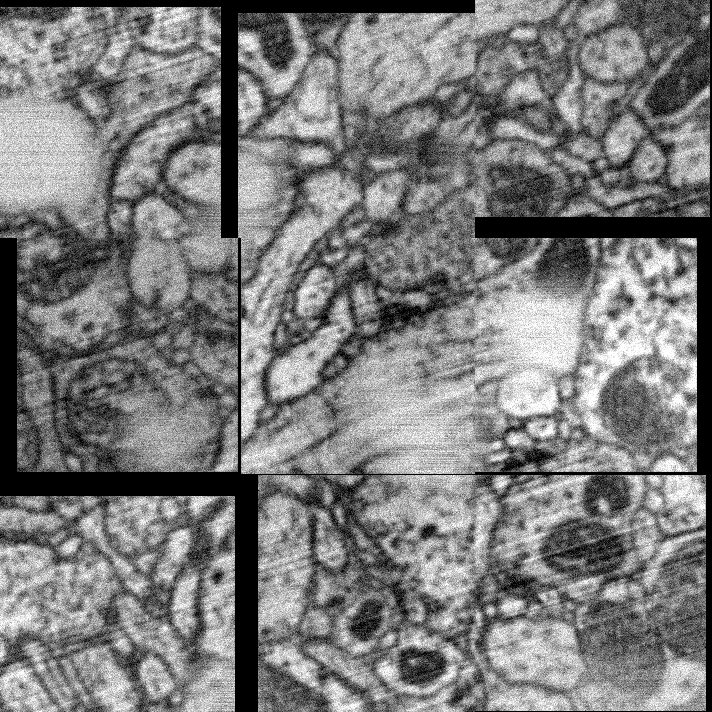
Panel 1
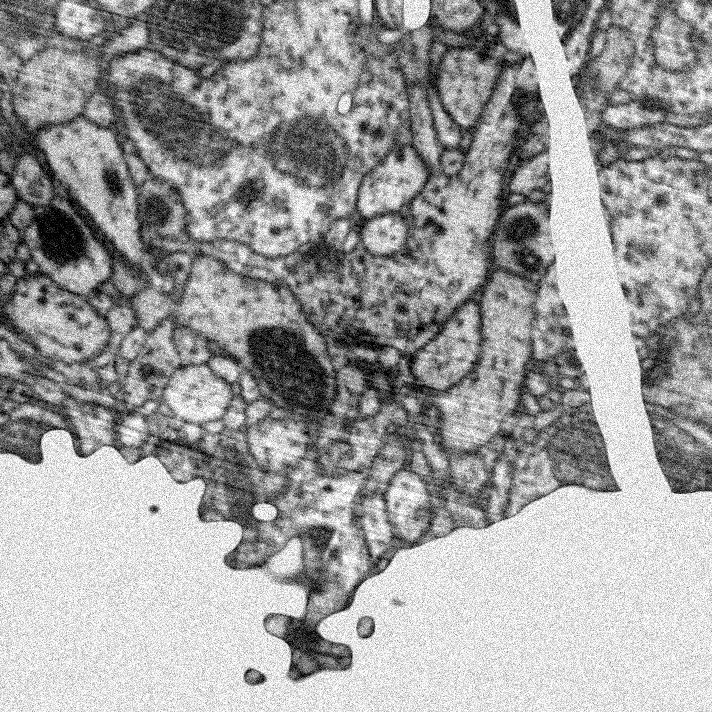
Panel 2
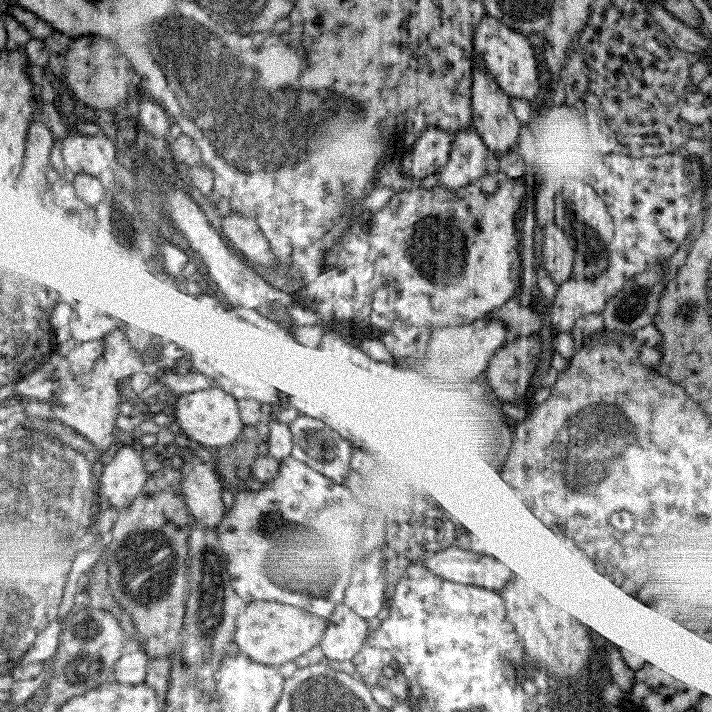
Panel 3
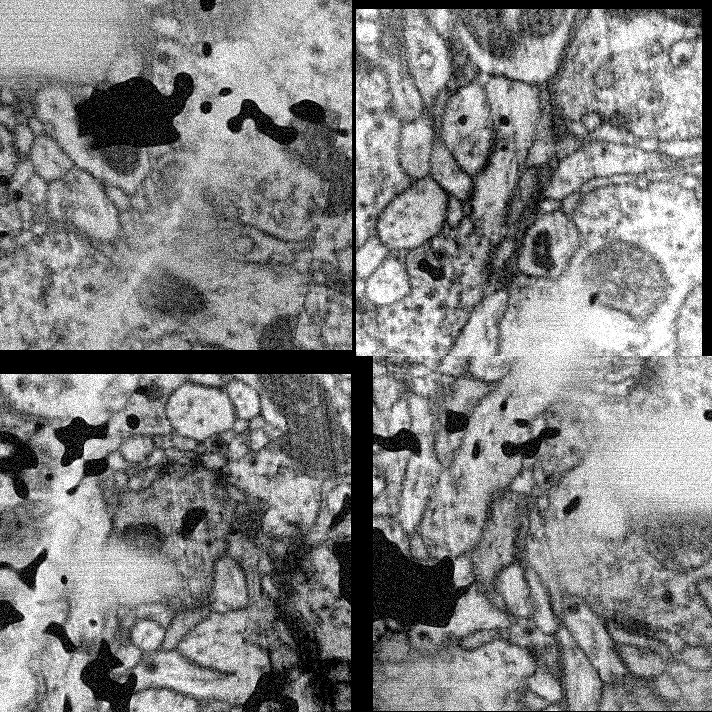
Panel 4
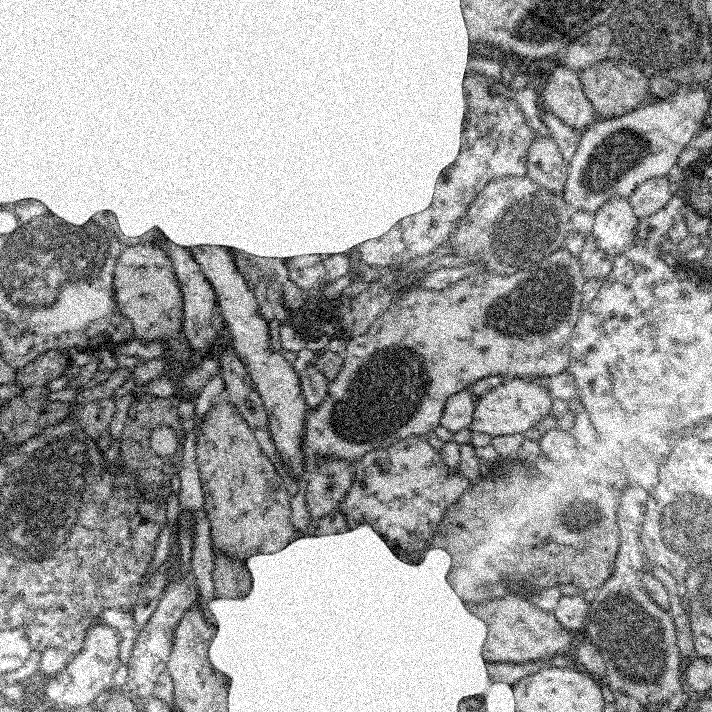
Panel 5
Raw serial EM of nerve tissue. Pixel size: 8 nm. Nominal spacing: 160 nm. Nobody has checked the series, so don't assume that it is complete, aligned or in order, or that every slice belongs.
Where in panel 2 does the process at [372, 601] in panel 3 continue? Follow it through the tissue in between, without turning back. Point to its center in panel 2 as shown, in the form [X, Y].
[376, 531]

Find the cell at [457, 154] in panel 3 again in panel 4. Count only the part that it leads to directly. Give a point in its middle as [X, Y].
[390, 281]

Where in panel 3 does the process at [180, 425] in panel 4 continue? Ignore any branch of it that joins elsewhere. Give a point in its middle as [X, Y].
[209, 418]

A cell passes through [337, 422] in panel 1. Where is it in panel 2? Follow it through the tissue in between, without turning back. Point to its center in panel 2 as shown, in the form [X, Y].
[260, 325]

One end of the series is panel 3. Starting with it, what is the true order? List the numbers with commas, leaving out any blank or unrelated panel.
3, 2, 4, 5, 1

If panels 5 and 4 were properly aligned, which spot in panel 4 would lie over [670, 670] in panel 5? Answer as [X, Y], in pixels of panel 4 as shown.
[41, 687]

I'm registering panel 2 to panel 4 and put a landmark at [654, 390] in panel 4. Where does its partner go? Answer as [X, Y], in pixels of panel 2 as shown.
[661, 374]

